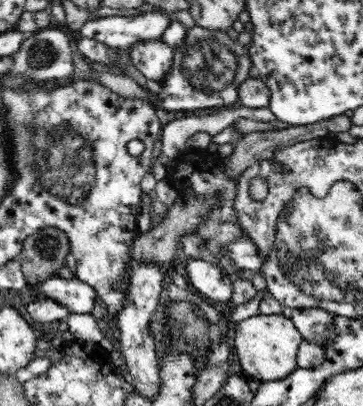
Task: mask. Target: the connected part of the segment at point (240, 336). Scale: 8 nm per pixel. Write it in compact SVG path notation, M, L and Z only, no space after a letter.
M258 313L236 325L233 349L238 355L241 368L246 373L261 382L280 381L290 373L294 373L296 369L300 369L296 364L296 353L303 339L303 335L291 318L286 318L283 313L276 313L276 315Z

